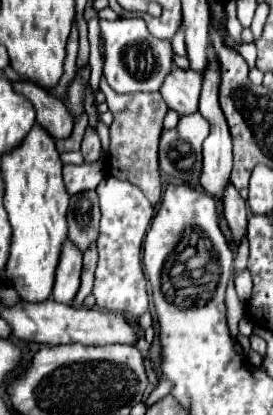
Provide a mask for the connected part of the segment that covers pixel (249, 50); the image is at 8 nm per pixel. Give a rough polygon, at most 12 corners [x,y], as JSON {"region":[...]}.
{"region":[[227,35],[227,43],[243,55],[250,69],[256,67],[257,49],[254,41],[235,45]]}

